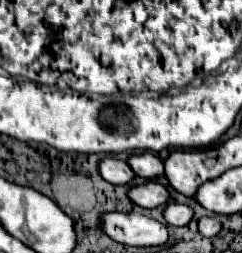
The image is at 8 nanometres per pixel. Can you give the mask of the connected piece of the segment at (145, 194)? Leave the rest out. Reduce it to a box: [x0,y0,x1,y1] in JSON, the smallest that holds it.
[129,181,169,207]

